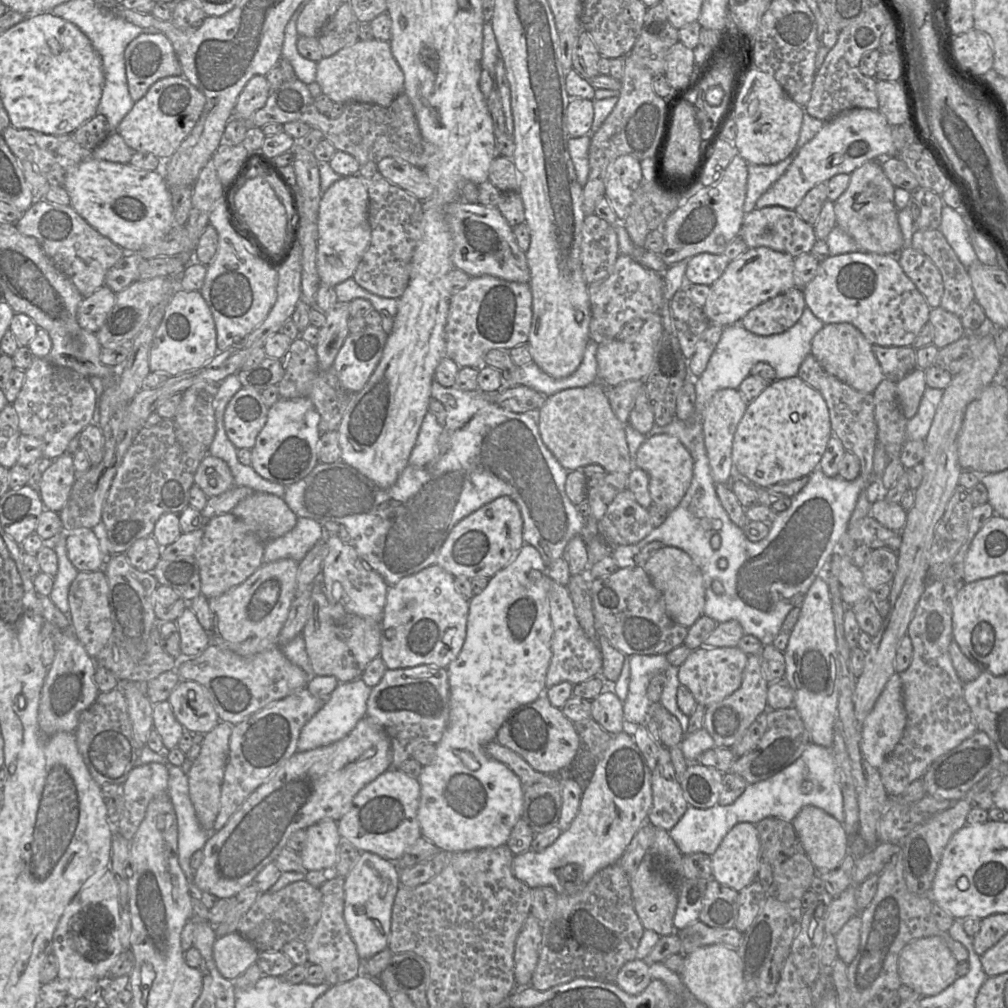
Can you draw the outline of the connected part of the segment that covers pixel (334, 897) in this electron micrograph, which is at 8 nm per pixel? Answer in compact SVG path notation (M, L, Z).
M331 874L330 878L320 887L322 893L321 915L308 941L309 964L322 967L326 982L332 986L350 981L362 973L363 961L358 955L348 926L344 919L344 877Z

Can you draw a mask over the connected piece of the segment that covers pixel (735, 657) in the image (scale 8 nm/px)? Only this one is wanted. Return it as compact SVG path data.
M699 647L693 650L679 666L678 680L692 693L698 704L708 706L719 702L736 691L743 679L748 655L739 647Z

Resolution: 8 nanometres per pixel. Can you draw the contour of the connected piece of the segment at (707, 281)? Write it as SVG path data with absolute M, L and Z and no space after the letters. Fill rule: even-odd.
M699 253L688 259L685 275L693 284L710 286L723 274L729 262L724 254Z

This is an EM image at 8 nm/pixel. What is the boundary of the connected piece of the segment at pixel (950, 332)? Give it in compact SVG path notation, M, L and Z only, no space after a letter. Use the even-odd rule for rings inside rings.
M941 307L932 308L929 313L929 322L934 328L933 345L938 349L959 340L967 333L962 326L960 317L944 310Z

